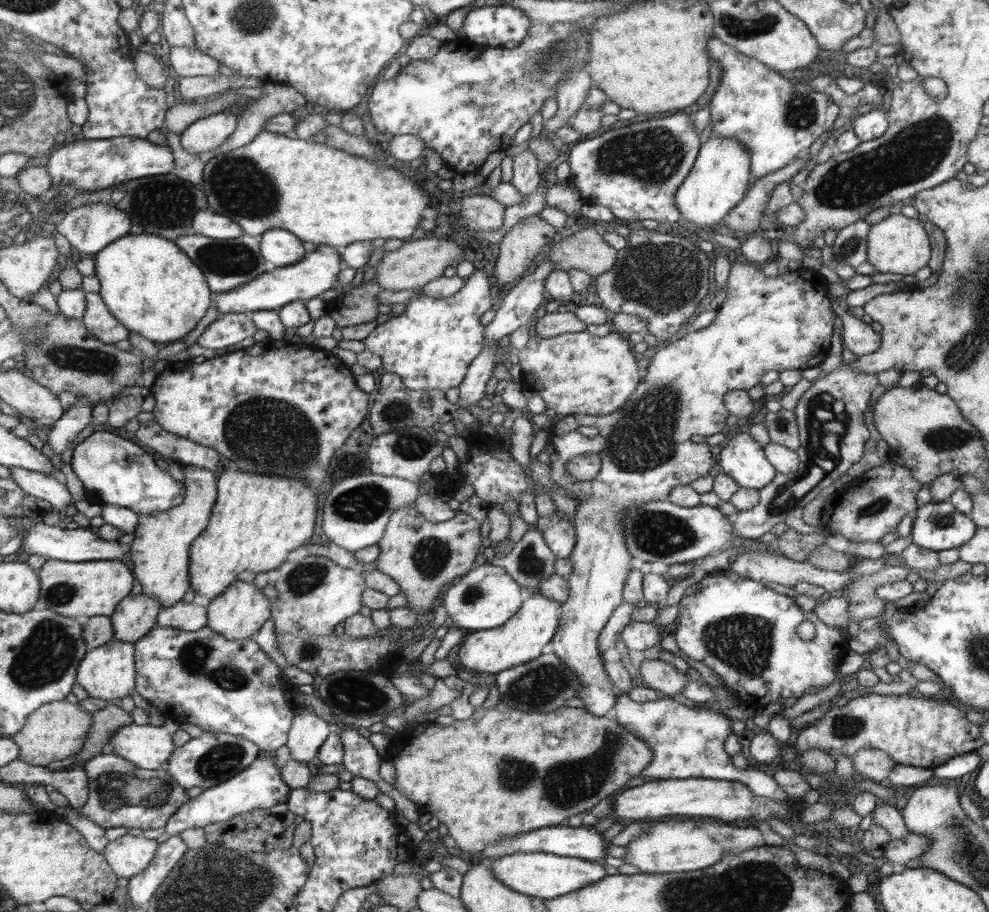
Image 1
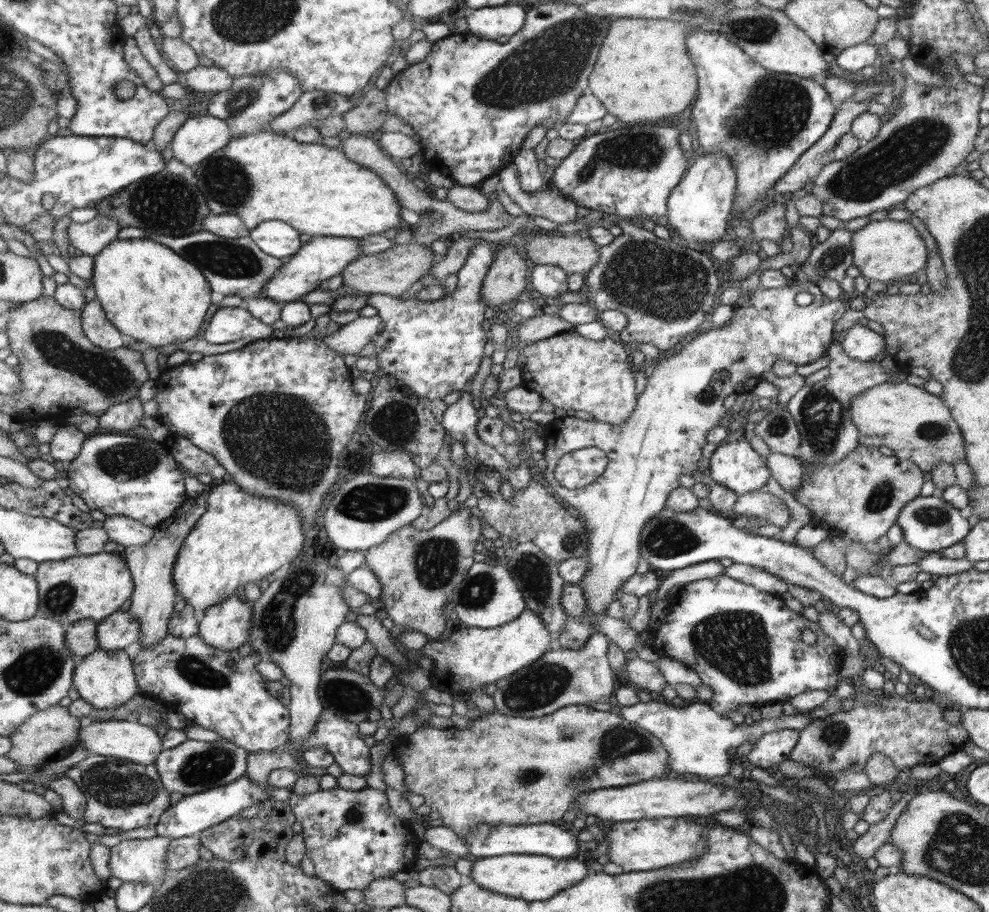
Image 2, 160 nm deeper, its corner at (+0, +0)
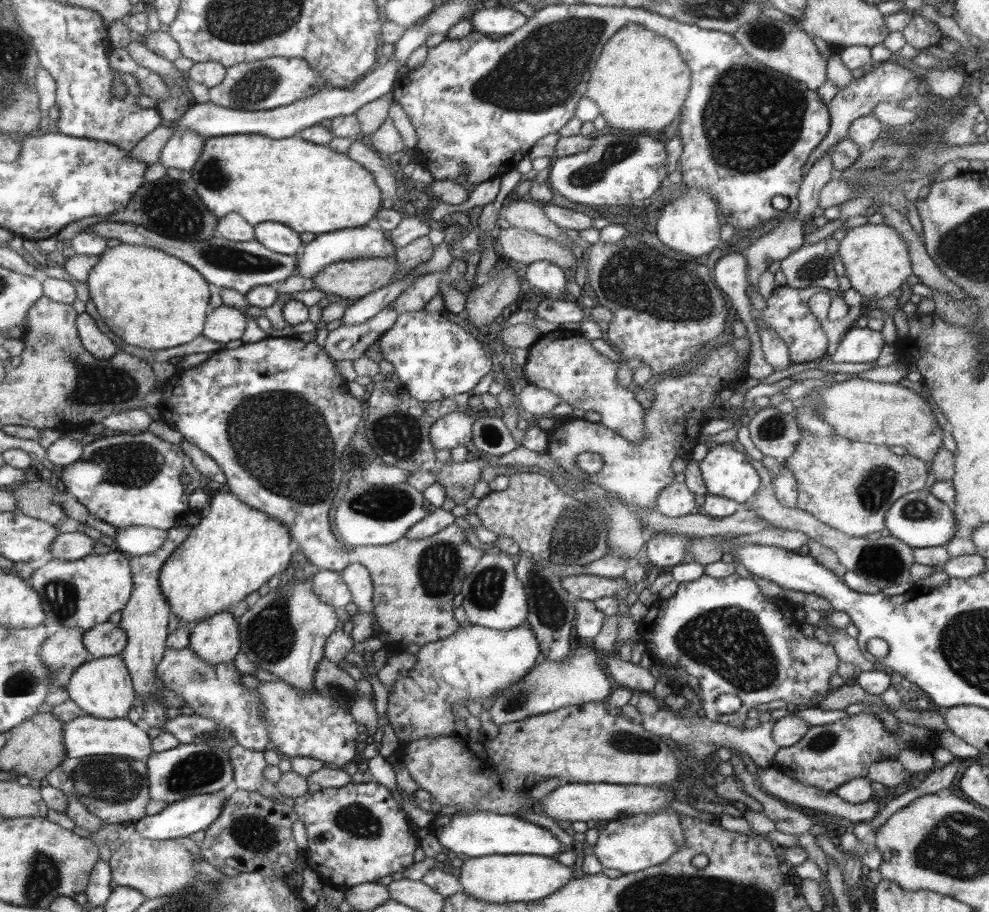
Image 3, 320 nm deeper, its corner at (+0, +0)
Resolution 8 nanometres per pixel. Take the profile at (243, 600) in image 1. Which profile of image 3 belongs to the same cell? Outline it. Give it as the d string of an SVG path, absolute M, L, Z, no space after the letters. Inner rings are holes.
M221 612L193 624L189 647L208 664L231 662L240 650L236 623L231 612Z

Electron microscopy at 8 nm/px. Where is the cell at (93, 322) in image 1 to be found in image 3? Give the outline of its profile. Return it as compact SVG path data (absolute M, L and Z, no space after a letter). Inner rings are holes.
M86 312L79 315L78 328L78 335L80 341L83 342L84 349L92 353L92 356L96 357L96 359L112 359L118 352L114 342L106 334L100 332L96 322Z

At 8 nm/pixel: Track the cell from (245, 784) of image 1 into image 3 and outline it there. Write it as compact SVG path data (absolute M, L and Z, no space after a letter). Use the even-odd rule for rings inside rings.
M221 791L216 794L197 795L169 804L159 814L144 816L136 823L137 836L150 840L190 838L196 832L210 828L219 819L224 810L224 802L226 802L226 795Z

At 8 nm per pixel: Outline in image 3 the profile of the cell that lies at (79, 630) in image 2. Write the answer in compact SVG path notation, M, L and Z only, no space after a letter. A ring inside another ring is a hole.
M63 626L40 647L40 660L51 672L52 689L64 688L71 674L79 666L93 659L92 653L86 650L83 636L84 632L80 628Z

